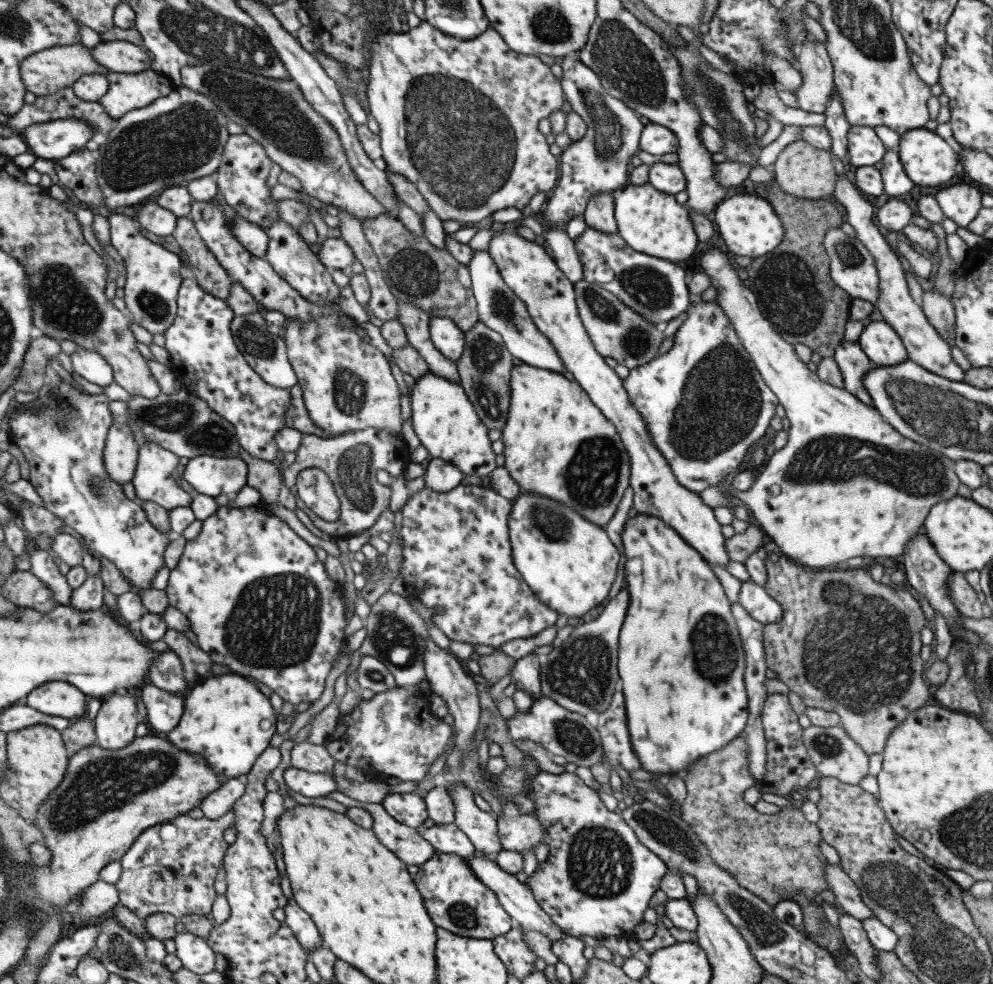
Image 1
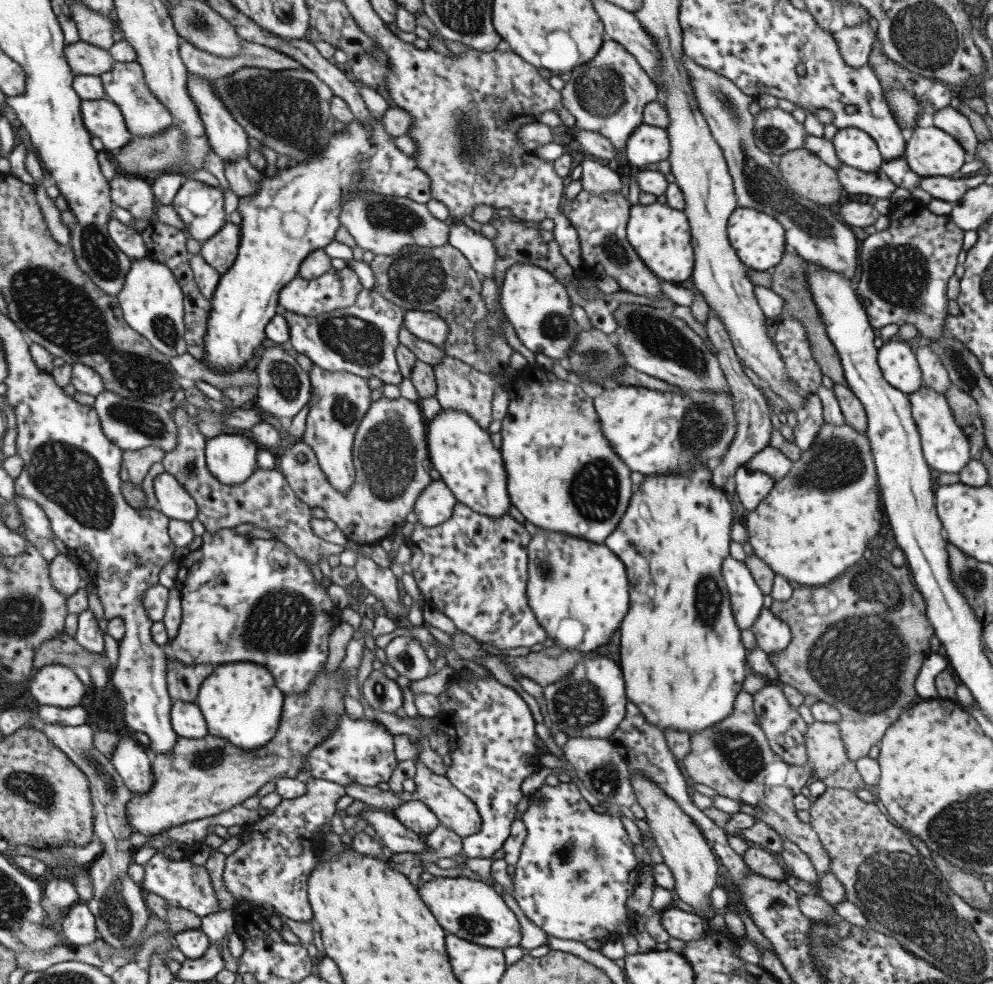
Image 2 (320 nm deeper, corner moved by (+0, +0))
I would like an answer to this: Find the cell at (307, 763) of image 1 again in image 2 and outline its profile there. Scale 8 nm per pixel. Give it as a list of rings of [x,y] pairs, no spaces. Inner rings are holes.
[[[354,783],[343,788],[344,794],[351,797],[353,801],[361,801],[375,809],[387,809],[386,812],[393,812],[401,804],[412,800],[412,794],[403,790],[397,794],[393,790],[381,791],[377,787],[365,787]]]

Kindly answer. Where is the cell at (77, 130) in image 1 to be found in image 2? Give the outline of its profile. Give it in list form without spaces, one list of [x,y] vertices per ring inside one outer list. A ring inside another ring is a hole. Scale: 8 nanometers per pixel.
[[[109,99],[82,100],[80,115],[88,133],[99,138],[103,150],[113,151],[125,146],[133,135],[126,129],[125,121],[116,104]]]

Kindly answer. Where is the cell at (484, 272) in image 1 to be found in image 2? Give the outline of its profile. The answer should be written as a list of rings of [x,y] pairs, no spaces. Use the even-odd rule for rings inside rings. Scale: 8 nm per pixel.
[[[449,220],[447,243],[465,257],[473,272],[495,283],[495,275],[493,275],[495,249],[489,239],[473,232],[459,220]]]

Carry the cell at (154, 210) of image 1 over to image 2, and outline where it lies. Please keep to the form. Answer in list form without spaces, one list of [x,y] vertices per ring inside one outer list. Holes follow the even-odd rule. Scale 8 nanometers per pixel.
[[[115,171],[109,185],[109,196],[113,206],[128,210],[133,218],[145,219],[148,224],[154,220],[157,202],[150,184],[143,178]]]

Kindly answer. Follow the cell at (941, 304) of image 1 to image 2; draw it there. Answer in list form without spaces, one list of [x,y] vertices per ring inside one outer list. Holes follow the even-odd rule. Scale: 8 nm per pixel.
[[[928,346],[917,347],[914,355],[920,368],[922,385],[943,396],[949,389],[950,380],[947,371],[940,365],[940,359]]]

